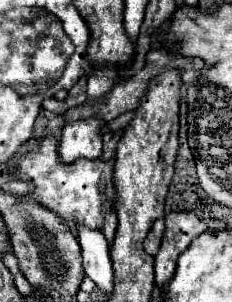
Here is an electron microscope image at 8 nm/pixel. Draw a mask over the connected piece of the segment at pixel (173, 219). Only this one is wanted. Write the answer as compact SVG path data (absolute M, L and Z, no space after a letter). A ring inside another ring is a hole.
M170 212L164 216L166 230L156 252L156 284L166 286L174 276L178 256L190 246L190 242L206 232L206 222L194 212Z

